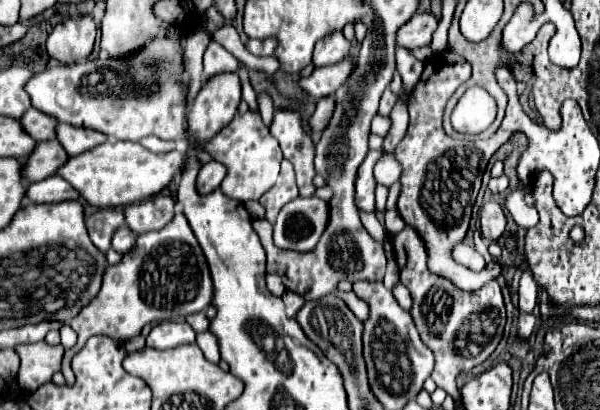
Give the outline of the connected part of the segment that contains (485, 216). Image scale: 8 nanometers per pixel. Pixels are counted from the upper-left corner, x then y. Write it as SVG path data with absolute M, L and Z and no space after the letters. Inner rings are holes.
M485 202L479 212L480 231L489 240L499 238L505 231L503 208L497 202Z

